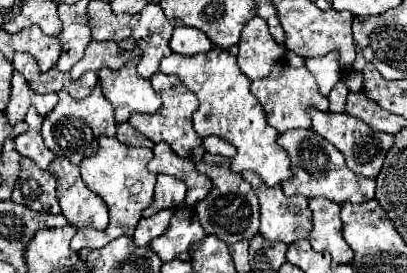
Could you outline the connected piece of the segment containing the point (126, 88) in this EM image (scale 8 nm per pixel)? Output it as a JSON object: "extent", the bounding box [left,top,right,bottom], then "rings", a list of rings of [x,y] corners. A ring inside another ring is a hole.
{"extent":[97,58,161,122],"rings":[[[131,58],[119,70],[103,68],[97,72],[103,96],[115,108],[115,120],[127,122],[133,112],[153,114],[161,108],[161,98],[151,88],[151,82],[139,78],[135,72],[137,58]]]}

